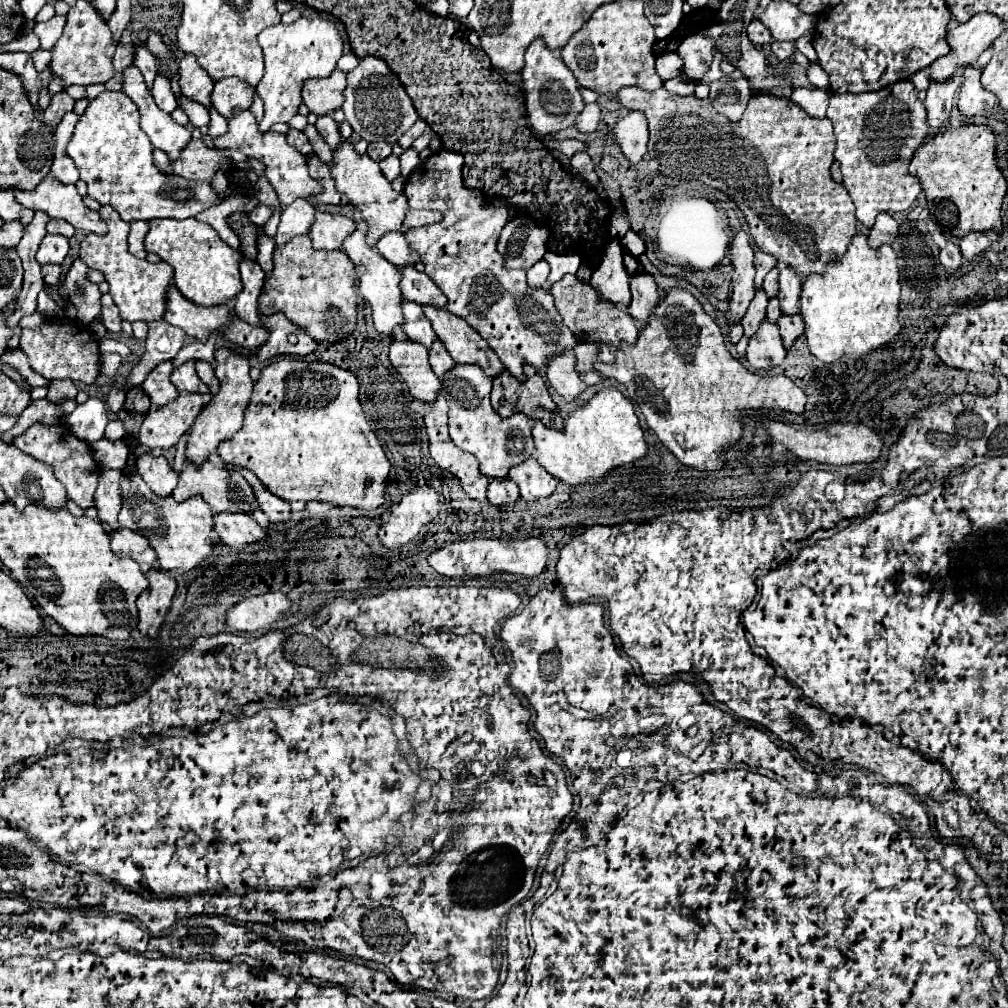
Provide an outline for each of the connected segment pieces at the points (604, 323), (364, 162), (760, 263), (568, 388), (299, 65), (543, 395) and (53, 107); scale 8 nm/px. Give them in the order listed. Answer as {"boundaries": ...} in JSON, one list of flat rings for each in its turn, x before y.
{"boundaries":[[[566,275,560,283,554,283,550,293,554,295,558,313,564,319,564,325,586,343,606,343,610,347,616,347,620,341,626,341,628,345,634,345,638,339,638,327,636,321,628,315,628,311,616,311,616,307,608,307,606,303,600,303,596,299,596,291,592,291,590,283,582,283,576,279,576,275]],[[342,141,340,147,334,151,334,165,330,167,332,177,336,179,336,189,344,193,350,203,360,211,360,219,368,223,368,235,366,243,374,247,380,237,384,237,390,231,402,231,406,233,408,229,432,225,436,221,442,221,440,211,414,211,408,207,408,199,404,193,396,193,390,187,390,181,384,179,380,167,376,161,372,161,368,155,360,157,352,141]],[[756,251,754,267,756,267,756,289,762,289,762,281,766,277,766,273,772,267,776,267,776,259,772,259,772,255,764,255,762,251]],[[572,351,556,355,550,363,548,363,548,371,546,371,546,379,550,381,550,385,556,389,556,393,560,397,564,397,568,403,572,403,582,391,586,391,586,383,580,379,580,375,574,369,576,357]],[[300,17,290,25,272,25,258,35,264,49,266,71,256,85,258,97,264,101,264,117,258,123,258,131,264,135,274,123,288,123,302,103,302,83,312,77,330,77,338,59,344,53,344,39,336,29,336,23,326,17]],[[530,367,524,369,526,381,520,383,508,371,494,379,492,387,492,407,500,417,510,417,514,413,524,413,530,419,542,421,550,429,564,429,564,421,546,389,542,377,536,375]],[[60,91,56,93,52,99,50,99,50,105,48,109,42,113,42,123,52,129,56,129,56,125,62,121,62,117,74,109,74,99,66,93,66,91]]]}

